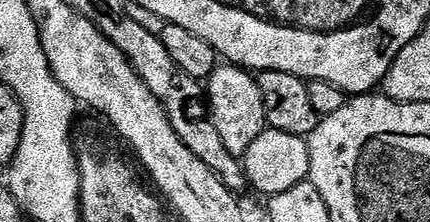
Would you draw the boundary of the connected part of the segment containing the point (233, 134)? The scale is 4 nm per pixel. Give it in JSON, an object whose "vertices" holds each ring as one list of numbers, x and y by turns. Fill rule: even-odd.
{"vertices":[[231,64,217,65,206,82,207,113,226,146,226,152,235,158,243,159,246,148,258,140,258,136,266,129,264,121,264,105,262,94,256,78,249,71]]}

